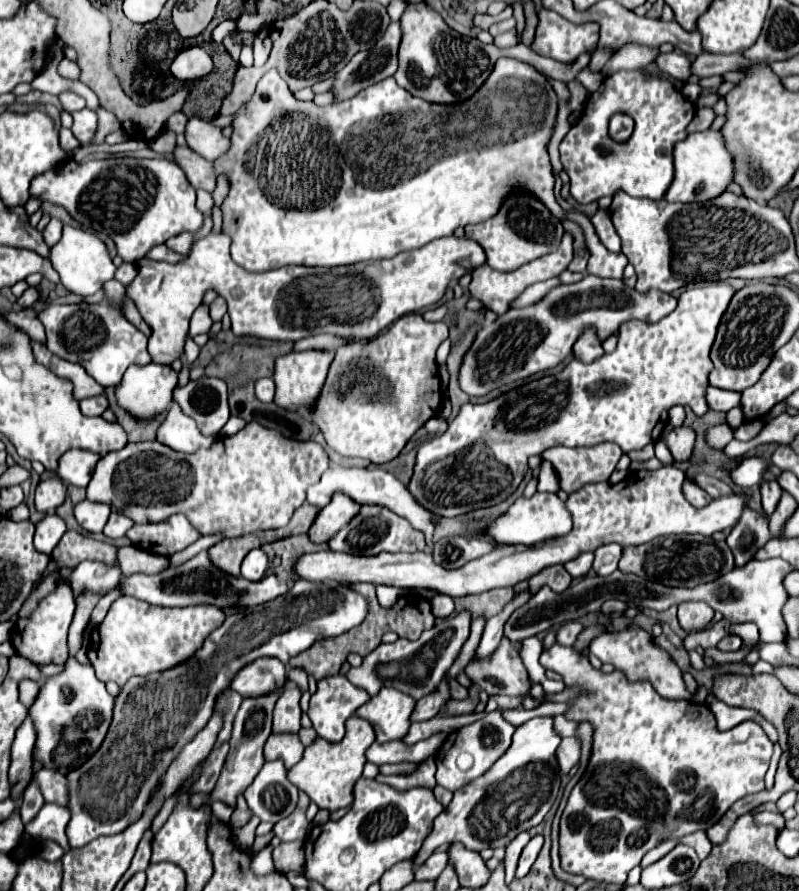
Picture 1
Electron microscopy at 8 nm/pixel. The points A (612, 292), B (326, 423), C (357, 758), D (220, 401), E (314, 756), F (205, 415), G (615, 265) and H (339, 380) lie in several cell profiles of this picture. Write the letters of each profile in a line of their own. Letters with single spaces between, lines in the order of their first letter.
A
B H
C E
D F
G

